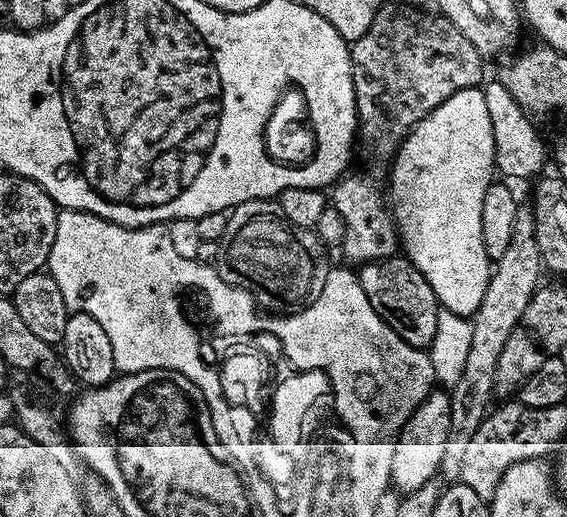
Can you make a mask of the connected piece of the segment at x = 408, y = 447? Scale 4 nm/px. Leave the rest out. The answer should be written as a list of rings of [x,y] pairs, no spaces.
[[[434,389],[424,402],[414,408],[408,421],[402,426],[396,445],[392,449],[392,473],[390,481],[393,490],[405,493],[420,489],[424,481],[439,474],[444,457],[444,441],[448,441],[450,424],[450,396],[445,390]]]

